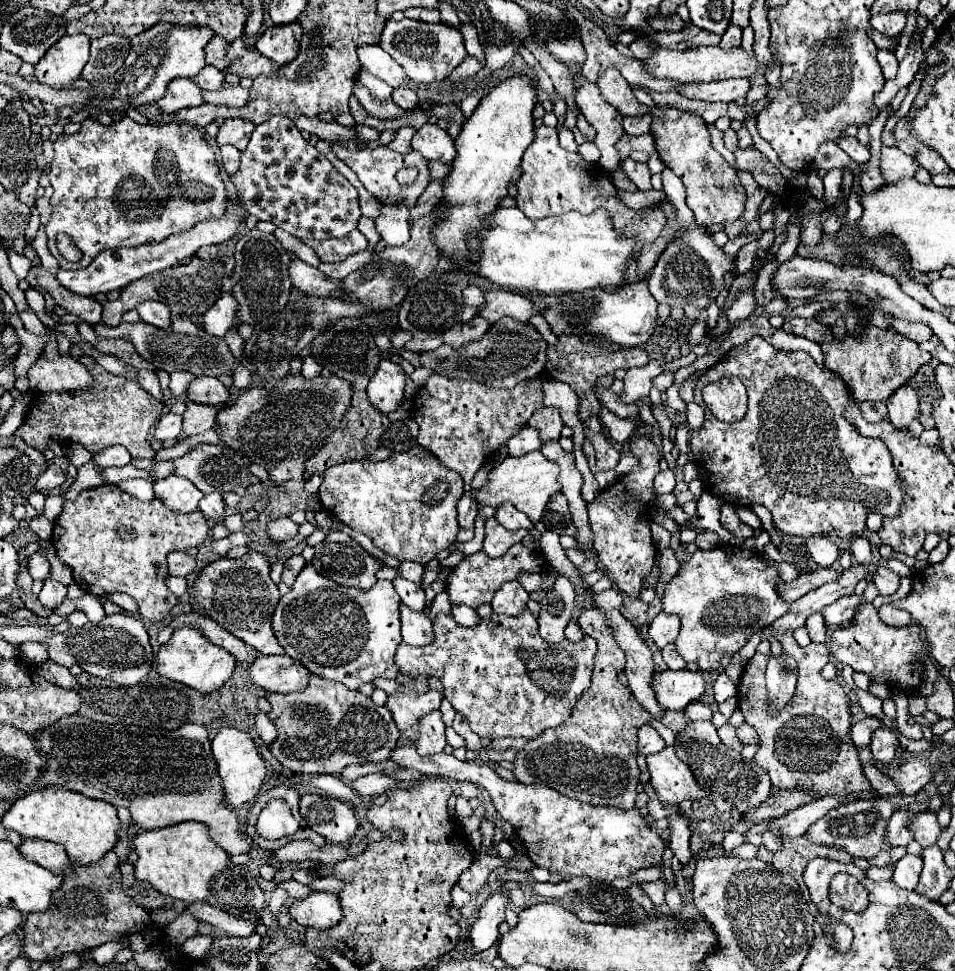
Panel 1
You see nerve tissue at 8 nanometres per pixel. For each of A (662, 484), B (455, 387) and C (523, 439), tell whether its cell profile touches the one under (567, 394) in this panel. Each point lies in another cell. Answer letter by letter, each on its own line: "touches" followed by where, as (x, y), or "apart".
A: apart
B: touches (544, 397)
C: apart

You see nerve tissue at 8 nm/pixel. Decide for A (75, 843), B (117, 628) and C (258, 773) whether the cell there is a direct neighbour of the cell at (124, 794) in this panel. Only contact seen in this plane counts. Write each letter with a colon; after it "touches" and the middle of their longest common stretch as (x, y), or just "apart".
A: touches (74, 791)
B: touches (120, 683)
C: touches (219, 778)

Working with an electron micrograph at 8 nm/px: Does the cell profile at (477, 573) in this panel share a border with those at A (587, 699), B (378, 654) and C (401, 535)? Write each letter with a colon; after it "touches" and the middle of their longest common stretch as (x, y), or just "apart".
A: apart
B: apart
C: apart

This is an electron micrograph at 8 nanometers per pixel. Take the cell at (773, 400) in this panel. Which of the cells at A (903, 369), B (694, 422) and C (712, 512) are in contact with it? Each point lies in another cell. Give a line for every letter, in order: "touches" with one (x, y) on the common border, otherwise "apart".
A: touches (841, 379)
B: touches (704, 415)
C: touches (713, 493)

